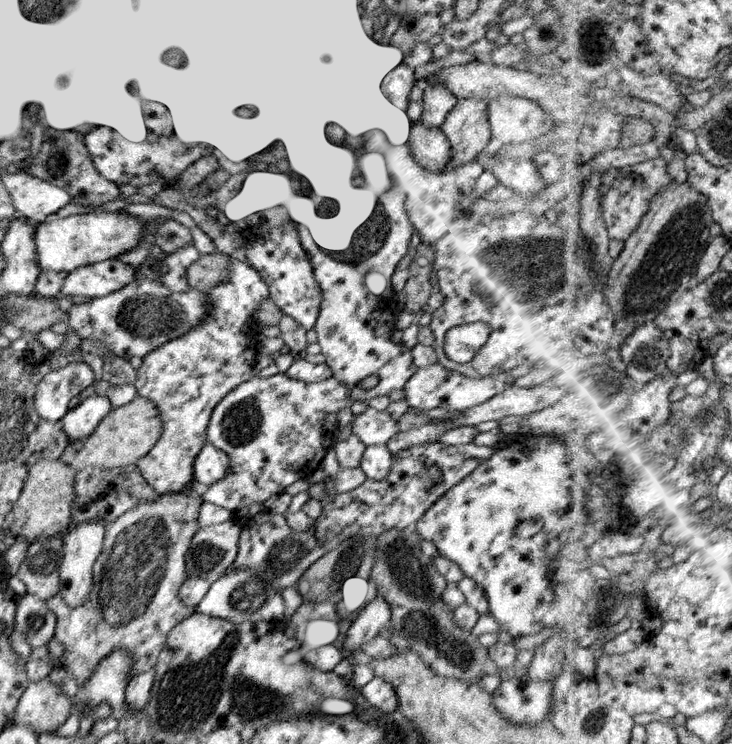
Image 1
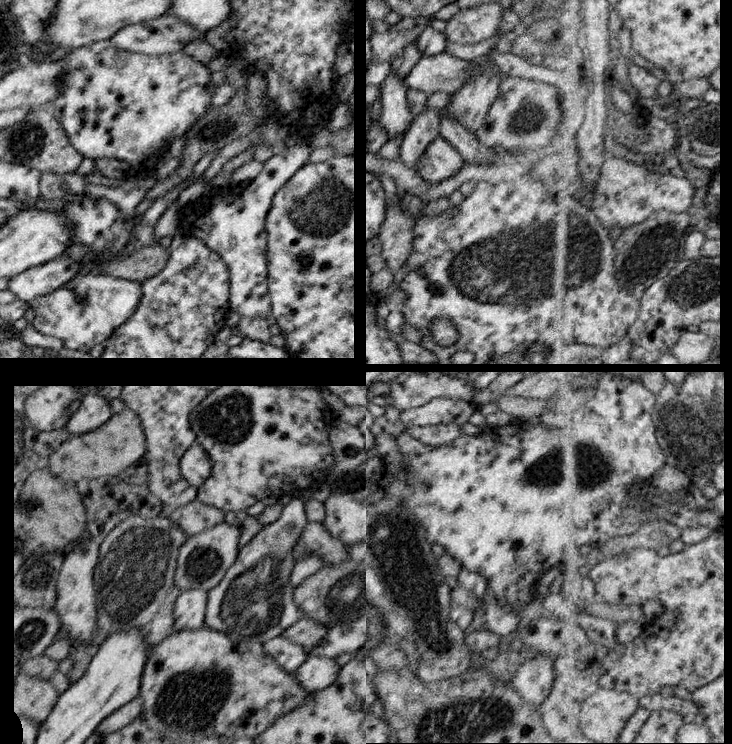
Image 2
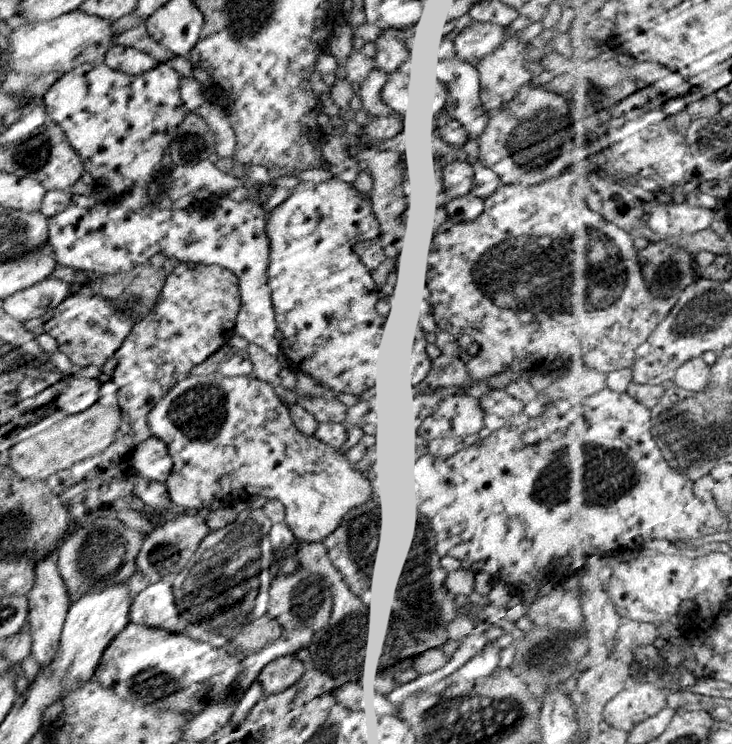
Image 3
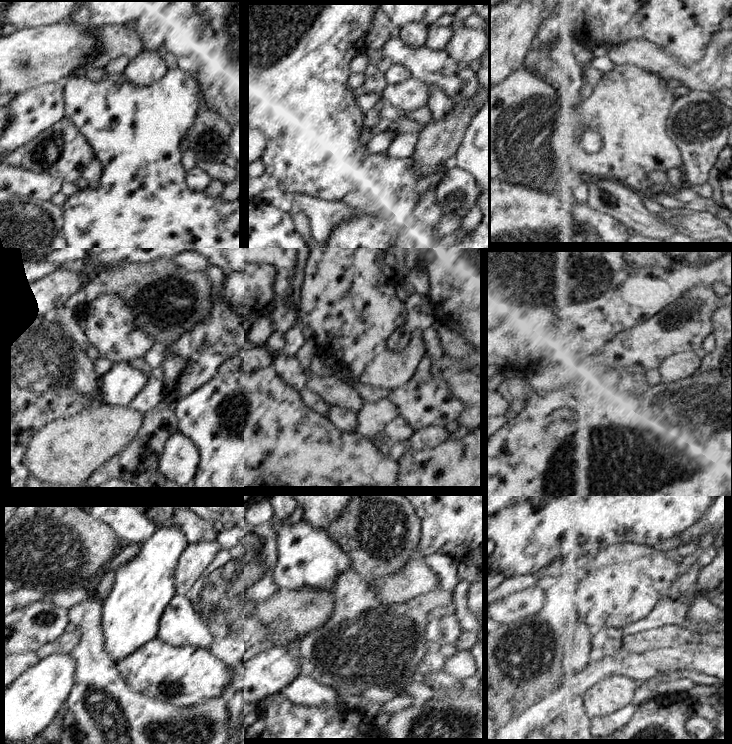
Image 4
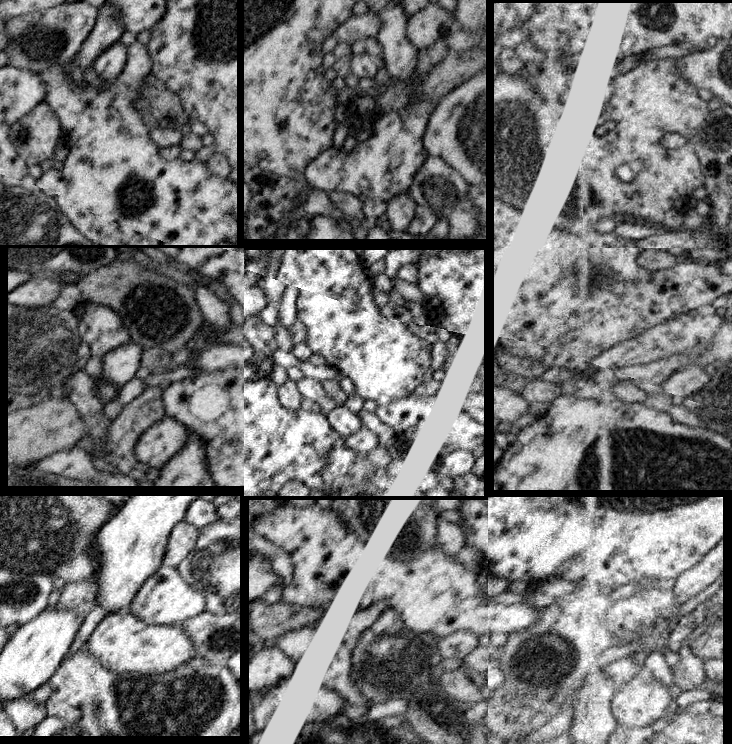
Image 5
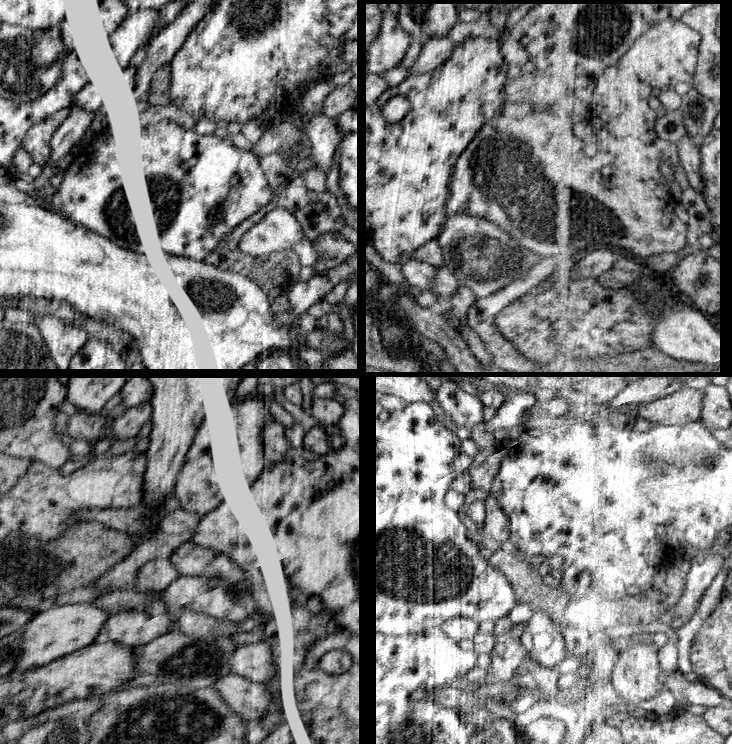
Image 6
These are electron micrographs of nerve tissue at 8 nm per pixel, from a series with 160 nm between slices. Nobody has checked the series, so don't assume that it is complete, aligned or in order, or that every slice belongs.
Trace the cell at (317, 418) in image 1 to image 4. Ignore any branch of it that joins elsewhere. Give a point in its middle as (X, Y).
(244, 436)

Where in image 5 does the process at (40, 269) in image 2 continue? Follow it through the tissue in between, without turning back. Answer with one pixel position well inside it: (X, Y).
(34, 293)

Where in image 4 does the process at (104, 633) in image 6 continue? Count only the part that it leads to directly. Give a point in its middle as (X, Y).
(179, 625)

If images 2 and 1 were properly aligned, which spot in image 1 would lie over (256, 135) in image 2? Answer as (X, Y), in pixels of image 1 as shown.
(272, 157)

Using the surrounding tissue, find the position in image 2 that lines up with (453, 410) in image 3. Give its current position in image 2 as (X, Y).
(434, 405)

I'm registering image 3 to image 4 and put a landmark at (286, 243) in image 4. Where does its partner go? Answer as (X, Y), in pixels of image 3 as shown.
(245, 236)

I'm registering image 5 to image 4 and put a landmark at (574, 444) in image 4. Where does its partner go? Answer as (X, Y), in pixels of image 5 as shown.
(598, 448)

